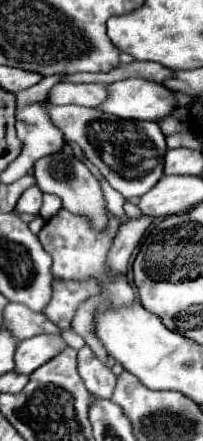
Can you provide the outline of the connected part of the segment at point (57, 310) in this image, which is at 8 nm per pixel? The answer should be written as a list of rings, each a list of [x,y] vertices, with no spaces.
[[[54,280],[52,282],[52,298],[48,306],[44,308],[44,314],[60,328],[70,330],[70,320],[76,314],[76,308],[80,302],[90,298],[94,292],[98,292],[98,284],[94,280],[82,280],[82,282],[70,282],[70,280]]]

